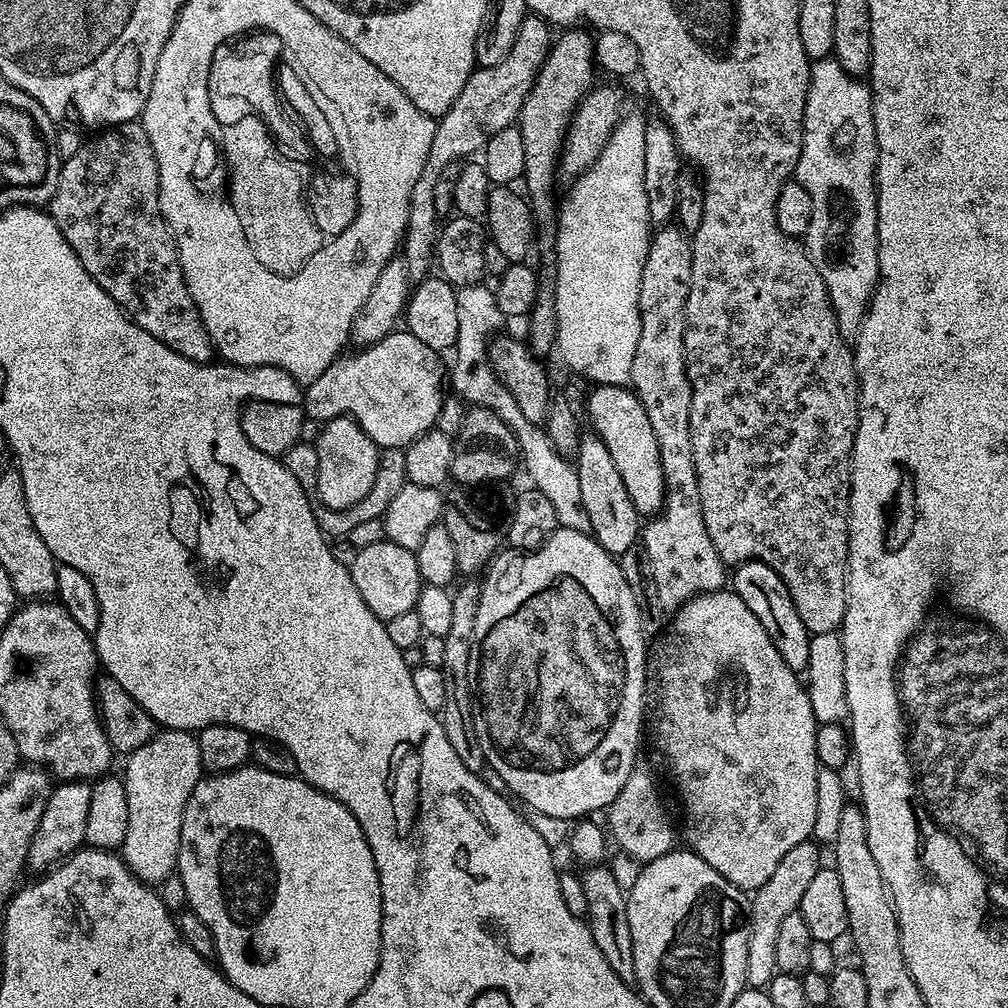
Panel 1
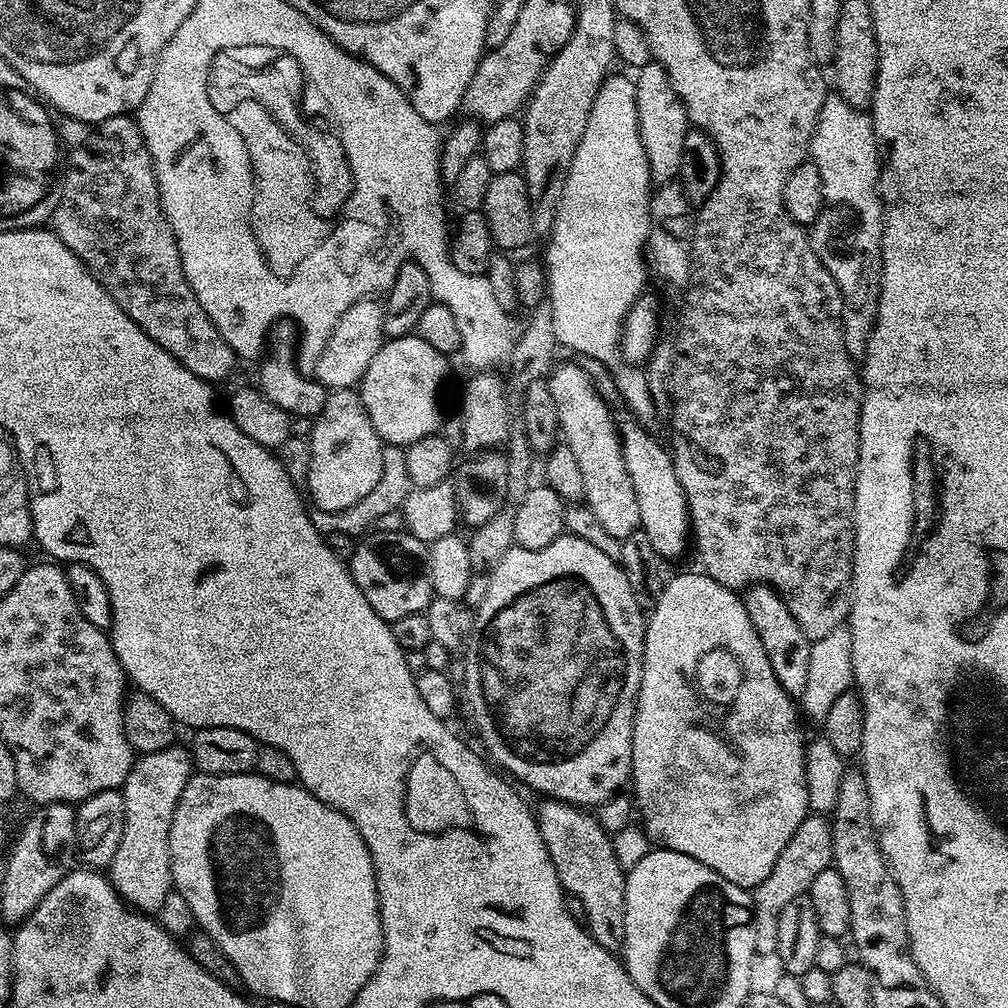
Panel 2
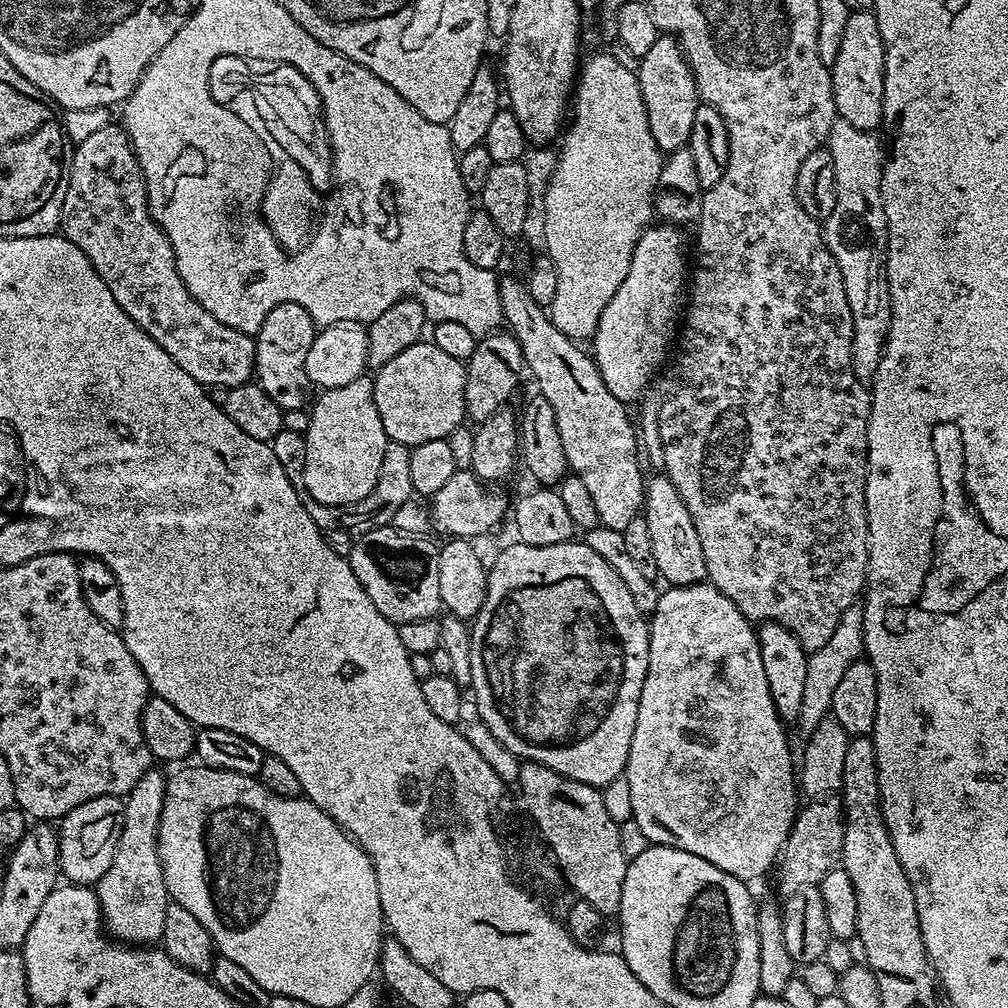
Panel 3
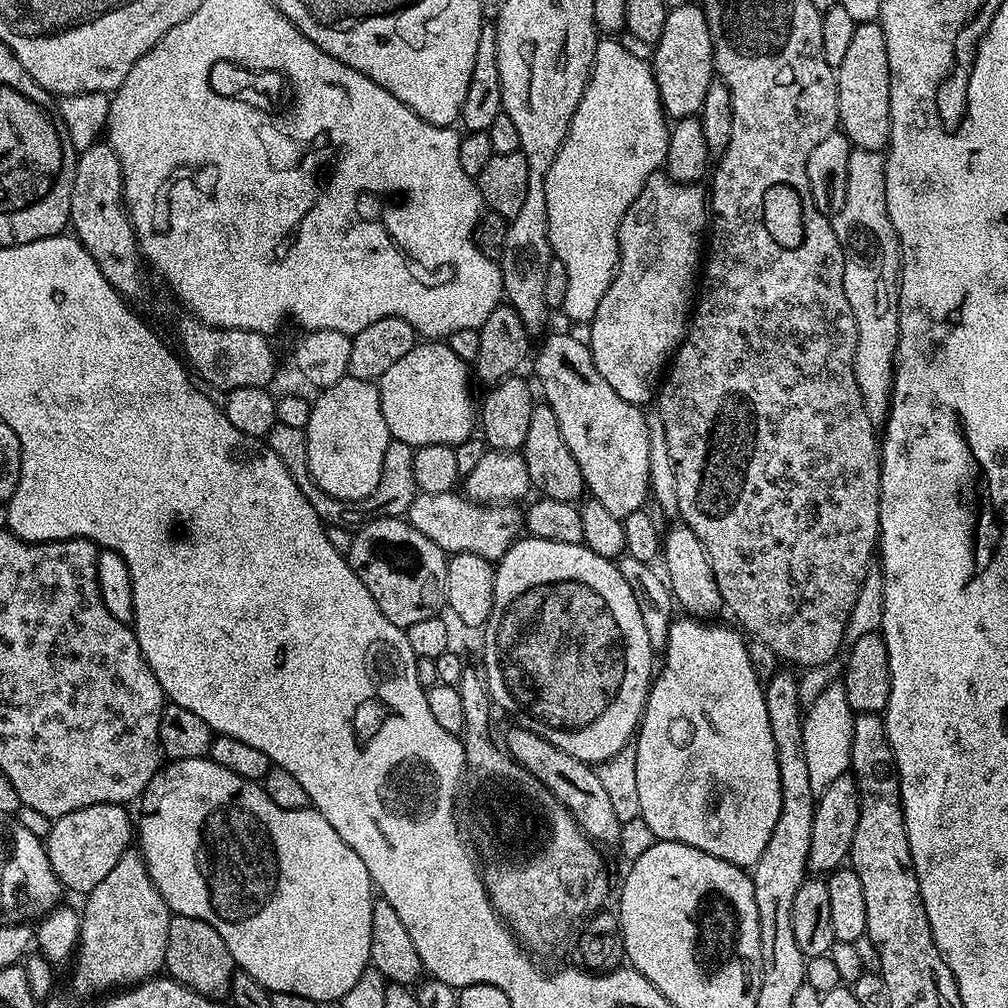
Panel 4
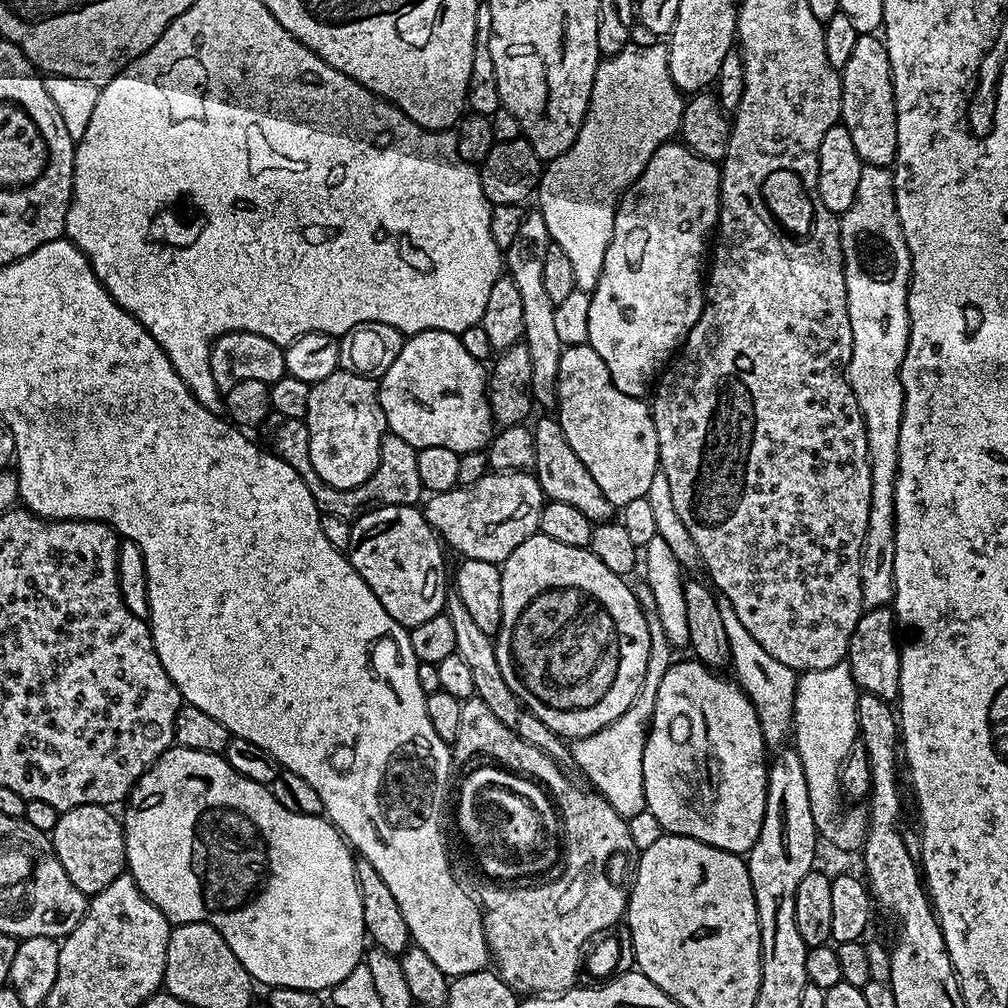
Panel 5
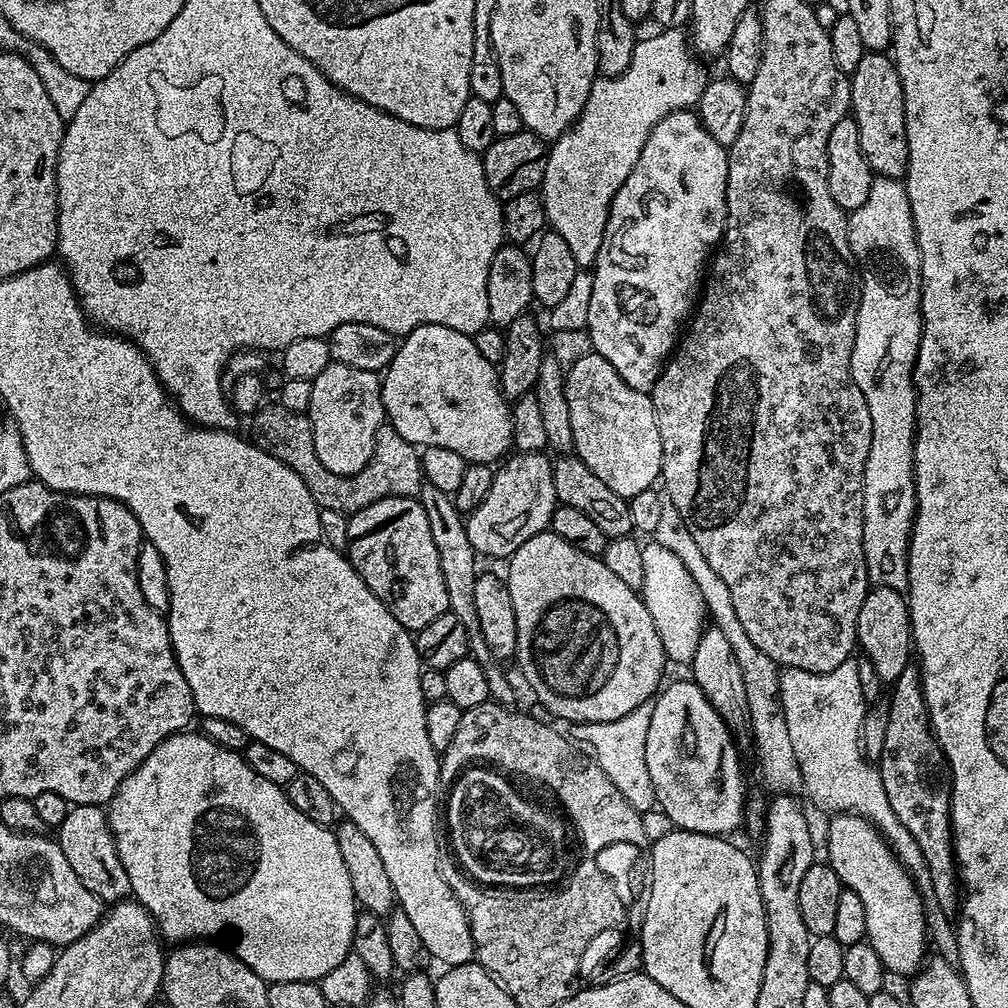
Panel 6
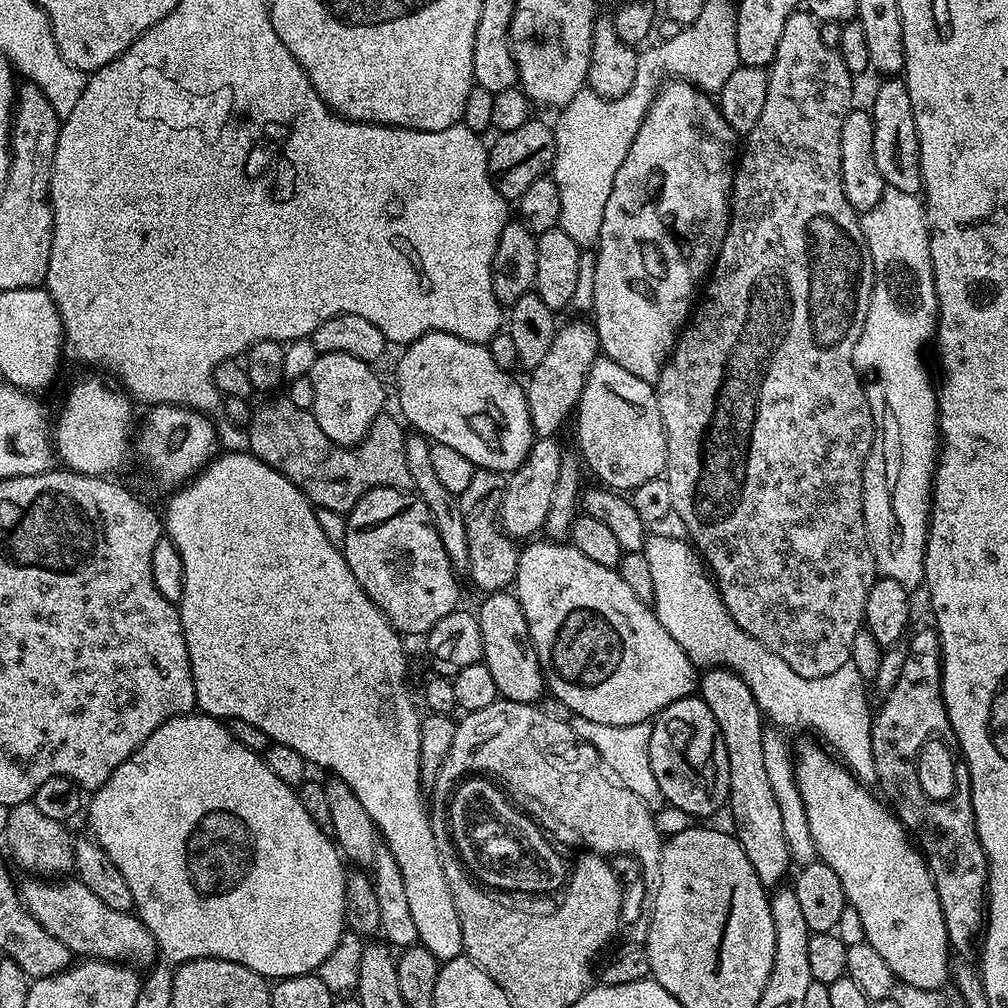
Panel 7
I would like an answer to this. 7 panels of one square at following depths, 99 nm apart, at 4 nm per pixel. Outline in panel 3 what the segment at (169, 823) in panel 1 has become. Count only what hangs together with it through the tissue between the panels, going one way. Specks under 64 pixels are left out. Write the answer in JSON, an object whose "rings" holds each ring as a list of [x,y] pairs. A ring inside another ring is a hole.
{"rings":[[[149,770],[138,778],[138,786],[130,790],[124,800],[122,834],[118,834],[118,850],[110,870],[94,885],[100,903],[103,927],[113,941],[128,946],[148,946],[160,940],[162,926],[166,923],[166,910],[170,897],[158,858],[158,826],[168,781],[165,773]]]}

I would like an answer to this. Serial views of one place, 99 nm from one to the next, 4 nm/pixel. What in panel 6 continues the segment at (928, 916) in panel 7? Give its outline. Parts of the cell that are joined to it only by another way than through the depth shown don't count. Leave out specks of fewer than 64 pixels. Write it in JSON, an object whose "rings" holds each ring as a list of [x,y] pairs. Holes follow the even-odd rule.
{"rings":[[[836,814],[828,824],[828,856],[826,863],[838,874],[843,887],[854,890],[858,894],[862,906],[866,909],[866,942],[874,946],[878,958],[882,958],[885,969],[897,972],[905,978],[920,971],[925,963],[924,951],[929,951],[928,927],[924,921],[924,907],[920,901],[920,893],[912,882],[912,877],[902,865],[900,859],[892,852],[892,847],[884,841],[884,836],[869,820],[851,814]]]}

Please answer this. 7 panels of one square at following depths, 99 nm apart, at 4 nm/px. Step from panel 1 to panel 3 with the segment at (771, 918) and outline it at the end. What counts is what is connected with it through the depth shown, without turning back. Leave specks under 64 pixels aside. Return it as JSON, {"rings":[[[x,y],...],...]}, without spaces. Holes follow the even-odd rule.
{"rings":[[[839,795],[817,796],[801,807],[792,823],[790,834],[784,848],[780,851],[778,872],[780,868],[781,893],[802,890],[802,886],[811,884],[819,886],[822,878],[840,864],[842,842],[844,841],[844,801]]]}

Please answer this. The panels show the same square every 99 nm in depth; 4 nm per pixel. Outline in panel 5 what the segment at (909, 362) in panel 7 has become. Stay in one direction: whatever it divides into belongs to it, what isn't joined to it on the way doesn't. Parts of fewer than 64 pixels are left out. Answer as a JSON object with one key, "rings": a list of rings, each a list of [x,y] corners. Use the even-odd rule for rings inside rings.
{"rings":[[[865,164],[862,178],[858,178],[858,194],[850,202],[850,210],[840,217],[840,245],[844,255],[844,277],[846,278],[846,298],[852,331],[852,353],[847,366],[848,381],[858,398],[858,406],[864,415],[868,461],[872,475],[870,490],[870,522],[864,539],[864,552],[860,555],[860,577],[862,578],[862,598],[865,609],[882,608],[891,605],[896,598],[894,586],[894,536],[896,515],[894,514],[894,486],[898,471],[898,434],[902,426],[904,391],[900,381],[902,358],[908,349],[908,284],[912,281],[912,263],[906,238],[902,234],[902,222],[898,222],[898,206],[894,198],[892,172]]]}

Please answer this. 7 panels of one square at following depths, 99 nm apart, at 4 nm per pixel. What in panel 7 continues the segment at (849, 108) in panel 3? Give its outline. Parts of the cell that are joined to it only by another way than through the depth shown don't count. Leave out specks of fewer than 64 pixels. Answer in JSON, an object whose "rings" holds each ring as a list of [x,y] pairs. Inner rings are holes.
{"rings":[[[884,78],[876,88],[876,97],[872,100],[870,111],[874,122],[874,162],[878,166],[878,174],[882,174],[885,185],[894,190],[902,190],[902,194],[917,194],[923,189],[922,166],[920,165],[920,147],[918,146],[918,130],[914,126],[914,114],[910,106],[910,94],[903,79]]]}

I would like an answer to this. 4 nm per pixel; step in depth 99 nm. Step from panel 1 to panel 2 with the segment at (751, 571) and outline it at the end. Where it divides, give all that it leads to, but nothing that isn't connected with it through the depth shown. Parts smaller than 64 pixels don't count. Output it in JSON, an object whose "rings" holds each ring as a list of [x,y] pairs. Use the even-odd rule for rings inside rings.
{"rings":[[[771,584],[751,585],[743,593],[742,599],[746,614],[750,614],[750,622],[762,642],[762,650],[766,650],[766,658],[770,658],[770,667],[774,670],[774,678],[778,678],[778,686],[782,686],[788,696],[799,698],[802,690],[806,690],[812,641],[802,634],[802,626],[794,622],[794,614],[786,610],[786,602],[782,602]]]}

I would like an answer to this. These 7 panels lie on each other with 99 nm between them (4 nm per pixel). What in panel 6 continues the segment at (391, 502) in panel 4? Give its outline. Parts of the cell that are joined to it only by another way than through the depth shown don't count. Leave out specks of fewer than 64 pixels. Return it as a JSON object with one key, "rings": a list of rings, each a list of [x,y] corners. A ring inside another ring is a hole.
{"rings":[[[272,402],[258,409],[250,423],[251,439],[263,452],[290,466],[290,470],[294,470],[294,474],[306,482],[306,490],[310,490],[320,509],[351,514],[382,498],[419,497],[420,485],[424,480],[424,472],[420,469],[420,452],[417,445],[406,442],[406,438],[402,438],[402,434],[398,434],[398,430],[394,430],[387,422],[380,425],[370,462],[366,462],[366,466],[362,466],[362,470],[353,476],[330,474],[330,470],[318,462],[318,454],[314,450],[314,434],[305,413],[286,410],[278,402]]]}

